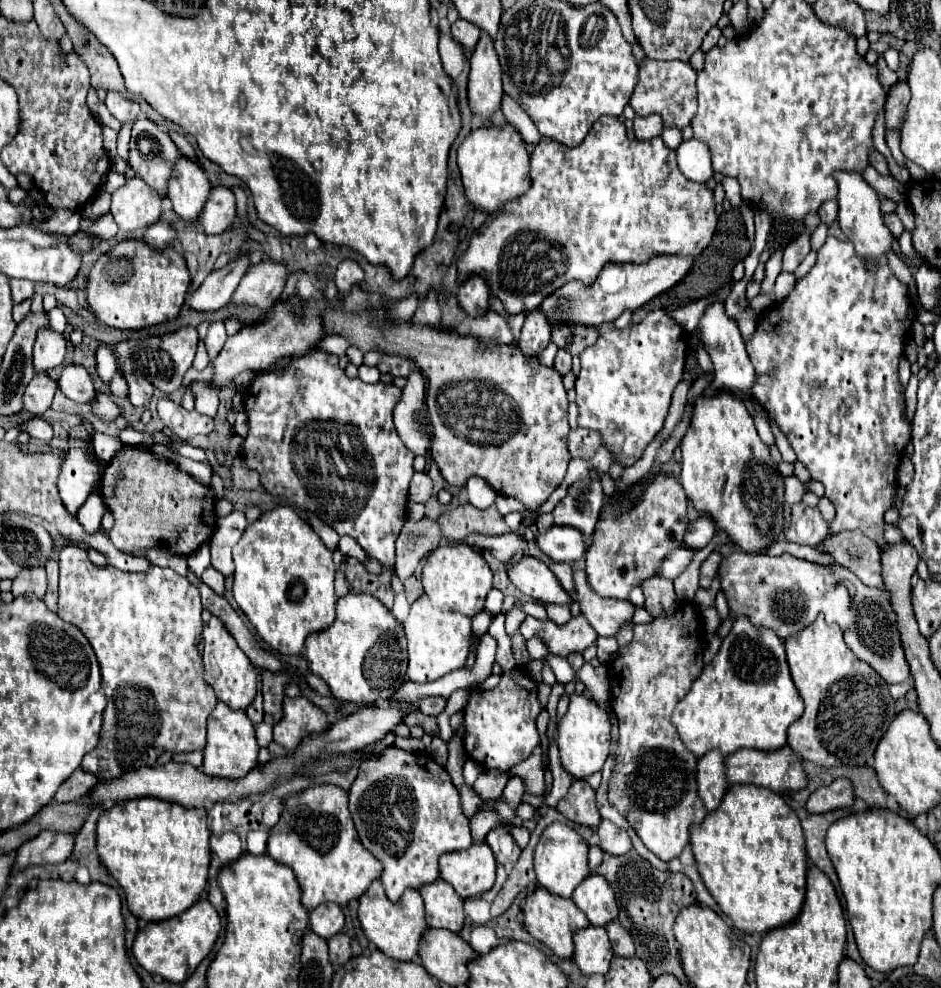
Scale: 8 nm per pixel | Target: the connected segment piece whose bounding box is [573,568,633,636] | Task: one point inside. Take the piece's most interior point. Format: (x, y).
(605, 615)

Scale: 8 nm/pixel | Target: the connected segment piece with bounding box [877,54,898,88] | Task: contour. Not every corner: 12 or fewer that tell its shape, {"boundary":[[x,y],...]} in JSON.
{"boundary":[[878,56],[879,80],[885,88],[897,82],[898,75]]}

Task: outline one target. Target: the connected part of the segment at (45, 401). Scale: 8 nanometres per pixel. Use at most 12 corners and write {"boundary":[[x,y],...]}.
{"boundary":[[35,374],[23,394],[23,408],[41,416],[53,400],[57,382]]}

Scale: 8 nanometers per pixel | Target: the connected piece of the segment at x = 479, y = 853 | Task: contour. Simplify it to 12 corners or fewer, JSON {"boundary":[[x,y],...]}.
{"boundary":[[489,846],[439,858],[441,878],[465,900],[491,890]]}

